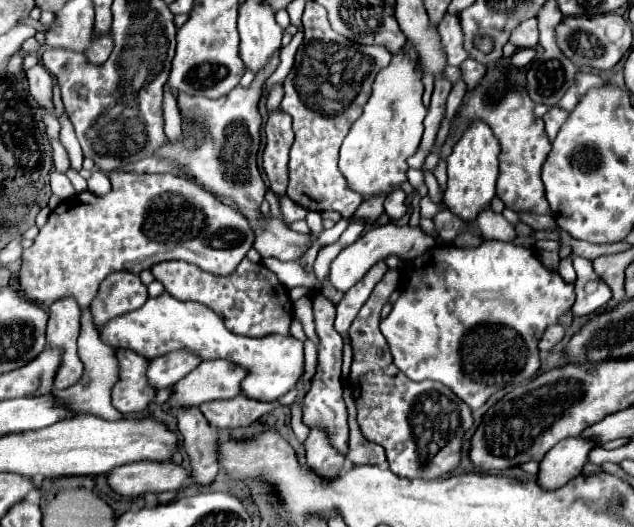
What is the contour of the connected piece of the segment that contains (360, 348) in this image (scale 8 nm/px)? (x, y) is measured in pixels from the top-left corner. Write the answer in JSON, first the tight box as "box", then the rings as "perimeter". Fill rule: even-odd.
{"box":[349,269,473,479],"perimeter":[[[389,269],[385,277],[375,285],[371,297],[365,301],[357,317],[353,319],[349,327],[349,337],[353,345],[353,363],[351,363],[351,375],[349,385],[353,389],[353,397],[357,403],[357,423],[361,427],[361,433],[367,441],[381,445],[387,451],[387,463],[389,469],[407,479],[441,479],[459,463],[461,453],[461,441],[467,429],[473,425],[471,409],[453,393],[449,387],[437,383],[437,381],[421,381],[415,383],[407,375],[401,375],[397,367],[393,365],[393,359],[389,355],[389,347],[385,343],[385,337],[379,331],[379,313],[383,305],[387,303],[389,295],[395,291],[399,283],[399,271]]]}

